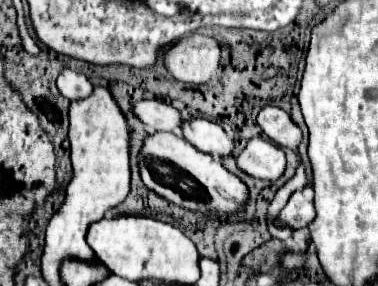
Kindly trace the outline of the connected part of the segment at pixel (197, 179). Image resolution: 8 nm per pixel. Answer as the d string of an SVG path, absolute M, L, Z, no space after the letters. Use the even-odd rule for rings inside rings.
M172 132L146 134L144 146L138 154L138 166L140 166L142 182L150 190L154 190L156 194L164 196L168 202L174 202L186 210L204 212L204 214L234 212L248 198L248 188L238 176L230 174L212 156L200 152L196 146L186 142L186 138L176 136Z

